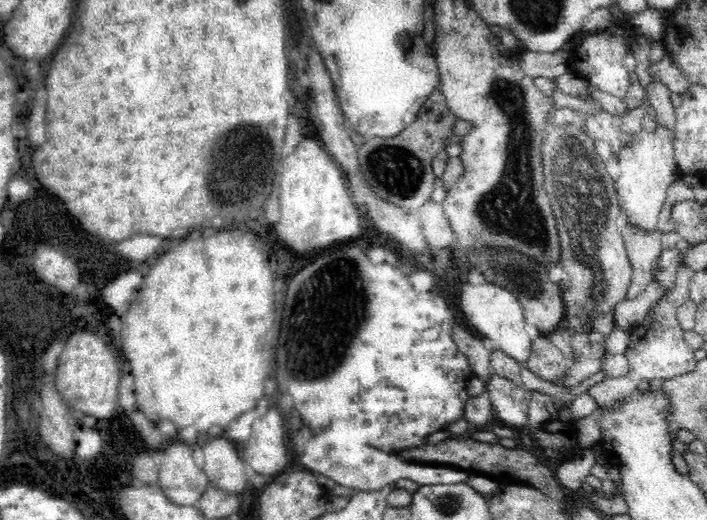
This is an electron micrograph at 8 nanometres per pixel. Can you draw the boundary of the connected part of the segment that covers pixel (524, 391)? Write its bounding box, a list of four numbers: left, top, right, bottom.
[486,372,532,428]

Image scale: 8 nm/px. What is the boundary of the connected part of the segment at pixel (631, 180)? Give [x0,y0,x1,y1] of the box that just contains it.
[618,126,678,230]

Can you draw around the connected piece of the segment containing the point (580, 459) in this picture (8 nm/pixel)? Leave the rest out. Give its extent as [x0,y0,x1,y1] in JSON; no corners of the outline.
[556,444,604,490]

